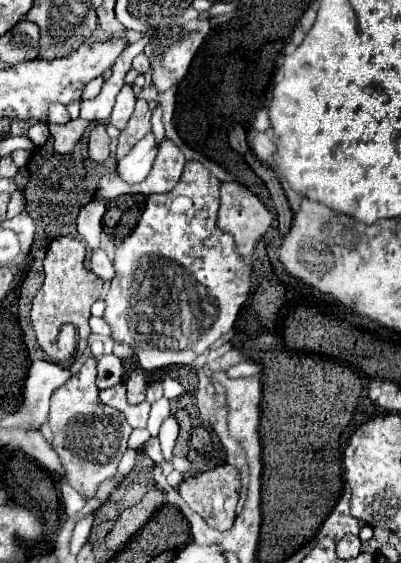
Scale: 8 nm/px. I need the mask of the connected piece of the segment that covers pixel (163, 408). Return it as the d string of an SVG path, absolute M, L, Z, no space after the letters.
M162 397L162 399L158 399L158 401L152 405L150 419L148 419L148 429L152 431L154 437L158 435L158 427L160 427L160 423L162 423L166 417L170 417L170 399Z

